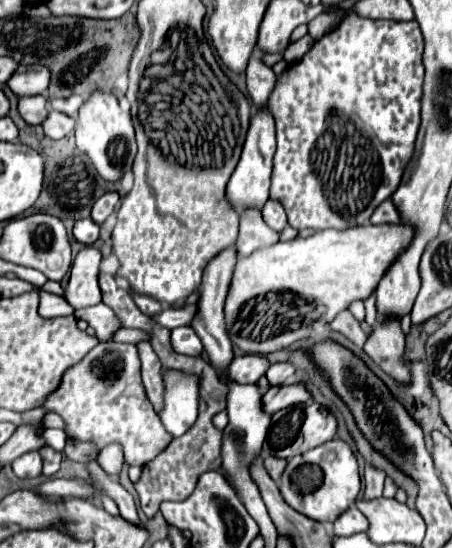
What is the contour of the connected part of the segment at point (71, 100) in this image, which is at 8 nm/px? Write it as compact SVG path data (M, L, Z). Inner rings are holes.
M70 95L70 97L66 97L66 99L52 99L52 101L50 101L50 107L52 107L54 111L62 111L62 113L74 117L82 101L84 101L84 99L82 99L80 95Z

